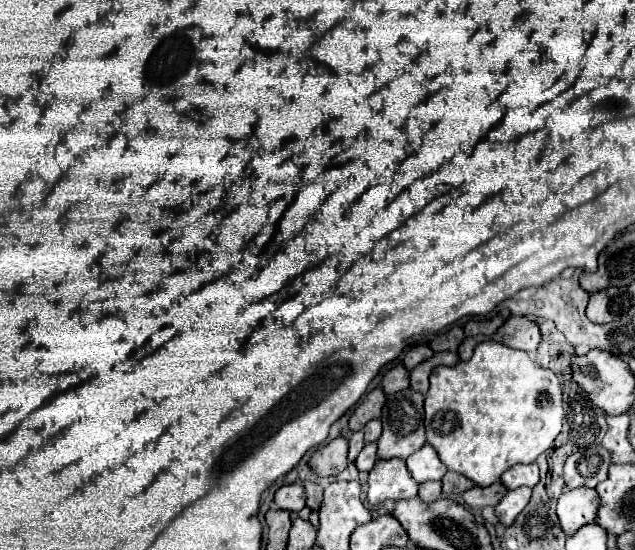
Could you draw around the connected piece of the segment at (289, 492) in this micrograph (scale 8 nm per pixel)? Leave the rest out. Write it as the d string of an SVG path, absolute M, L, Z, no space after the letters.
M285 484L275 492L275 504L287 512L305 508L305 488L301 484Z

